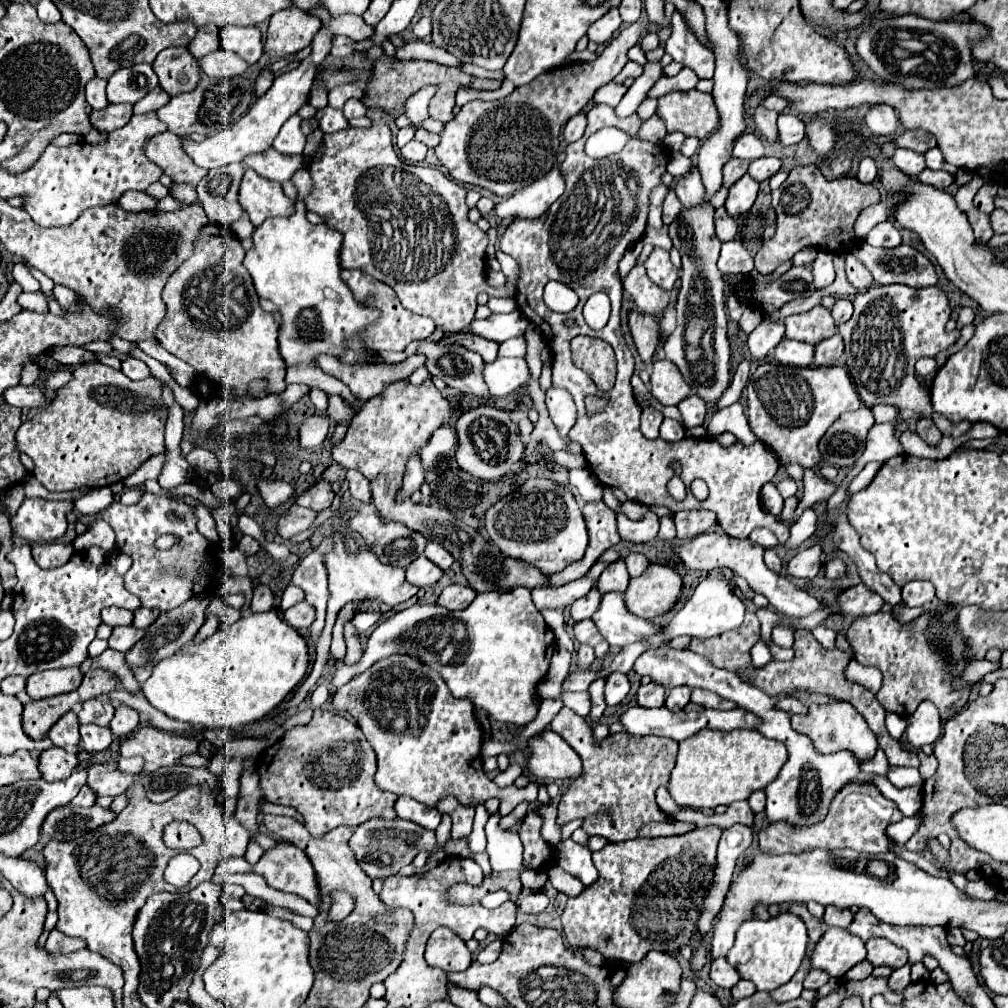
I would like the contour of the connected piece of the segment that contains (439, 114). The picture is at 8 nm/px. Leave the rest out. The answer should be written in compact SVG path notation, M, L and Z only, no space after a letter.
M376 59L372 67L372 77L368 79L368 87L364 91L362 103L366 107L380 107L392 117L400 117L404 113L406 99L414 95L418 89L426 85L438 85L436 95L430 99L428 113L432 119L438 119L442 123L448 123L454 119L454 105L456 105L456 93L460 87L472 87L478 91L494 91L498 89L498 81L488 81L488 79L478 79L462 69L456 67L446 67L434 61L392 61L392 59Z

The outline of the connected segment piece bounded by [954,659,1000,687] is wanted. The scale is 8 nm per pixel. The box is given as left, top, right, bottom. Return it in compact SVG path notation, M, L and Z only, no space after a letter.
M988 659L970 661L970 663L966 665L964 673L954 681L954 685L956 685L956 687L976 685L976 683L986 675L986 673L990 673L990 671L994 671L994 669L998 669L998 667L1000 667L1000 661L996 661L996 663L992 663L992 661L988 661Z

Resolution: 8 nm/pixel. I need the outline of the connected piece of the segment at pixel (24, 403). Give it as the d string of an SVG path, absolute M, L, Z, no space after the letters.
M14 385L4 391L2 399L12 407L40 407L44 403L44 395L36 385Z

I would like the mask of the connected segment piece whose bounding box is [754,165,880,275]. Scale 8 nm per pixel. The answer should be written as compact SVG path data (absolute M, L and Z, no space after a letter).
M814 165L796 167L790 171L788 179L772 191L772 207L776 209L776 233L760 247L756 253L756 271L770 275L778 265L792 259L802 247L818 247L830 253L848 253L856 247L858 239L854 235L854 223L862 209L880 201L878 189L874 185L860 185L856 179L846 177L840 181L828 181L820 169Z

